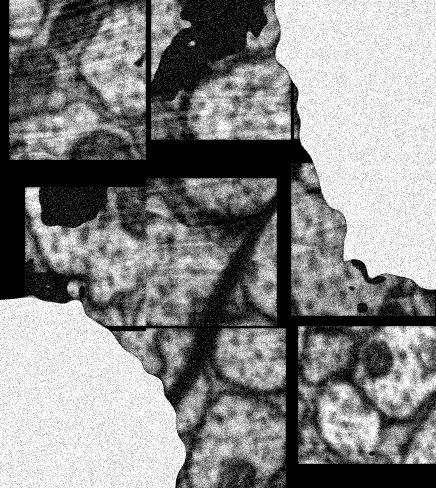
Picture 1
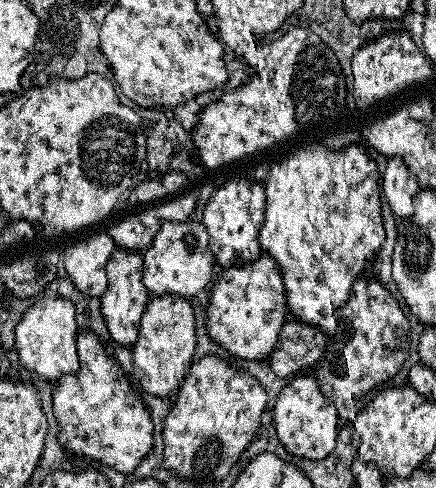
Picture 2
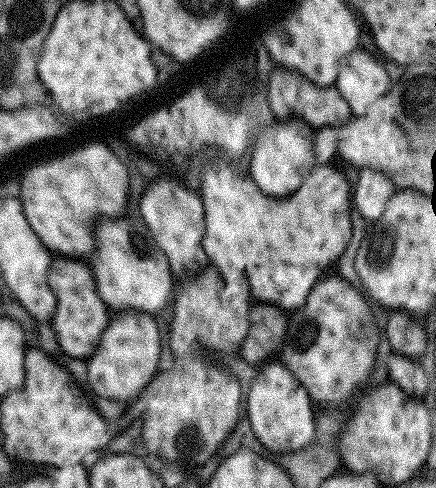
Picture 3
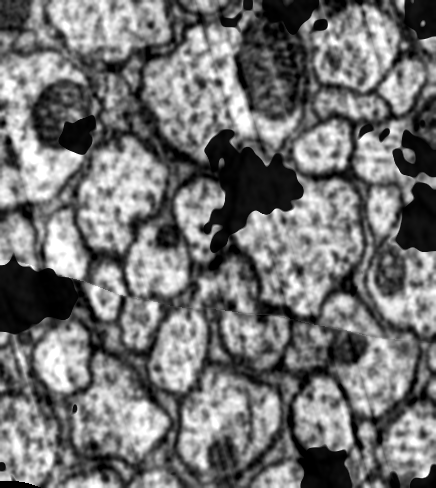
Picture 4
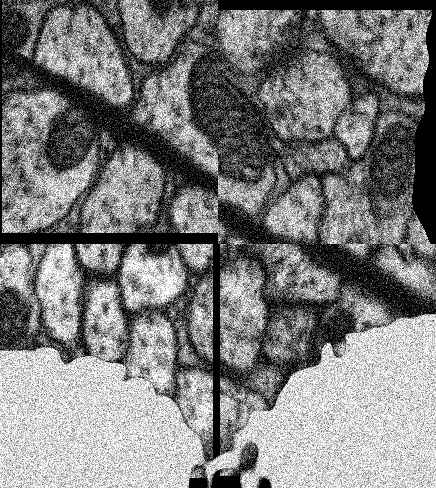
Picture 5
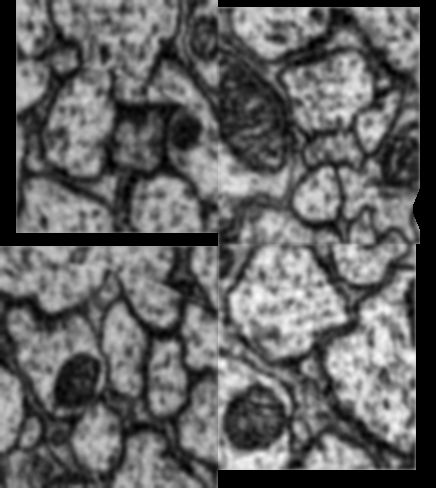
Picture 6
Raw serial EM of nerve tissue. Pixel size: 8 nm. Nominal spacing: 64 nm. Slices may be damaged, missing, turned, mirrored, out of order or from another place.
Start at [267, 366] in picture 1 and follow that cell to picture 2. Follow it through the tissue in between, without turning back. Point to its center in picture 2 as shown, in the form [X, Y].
[248, 305]

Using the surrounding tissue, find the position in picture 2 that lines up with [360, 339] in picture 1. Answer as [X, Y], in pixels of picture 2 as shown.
[332, 338]

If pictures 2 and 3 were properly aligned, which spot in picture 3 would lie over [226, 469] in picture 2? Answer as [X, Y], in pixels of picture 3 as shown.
[206, 455]

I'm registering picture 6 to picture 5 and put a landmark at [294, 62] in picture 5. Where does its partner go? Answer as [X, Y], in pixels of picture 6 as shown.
[322, 50]

